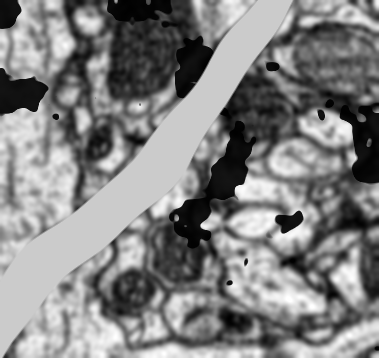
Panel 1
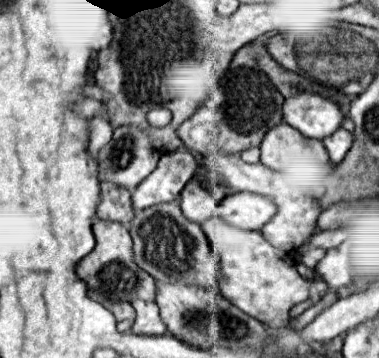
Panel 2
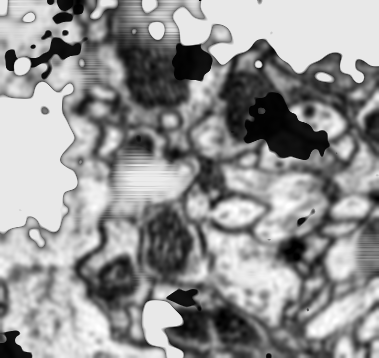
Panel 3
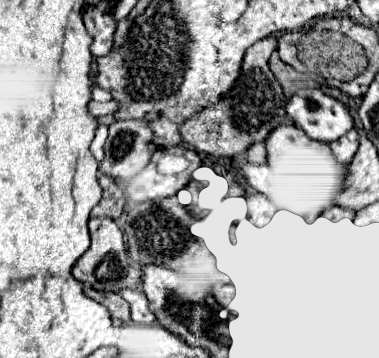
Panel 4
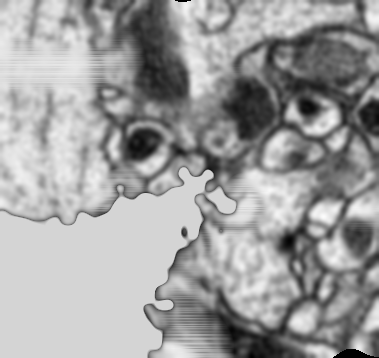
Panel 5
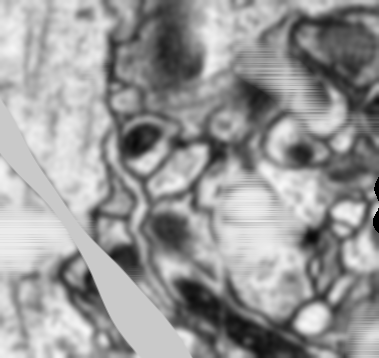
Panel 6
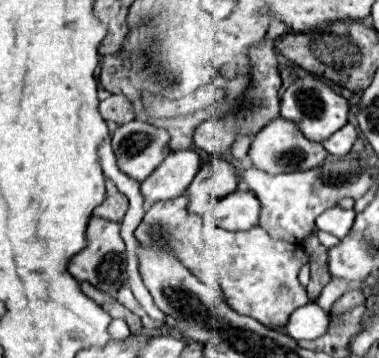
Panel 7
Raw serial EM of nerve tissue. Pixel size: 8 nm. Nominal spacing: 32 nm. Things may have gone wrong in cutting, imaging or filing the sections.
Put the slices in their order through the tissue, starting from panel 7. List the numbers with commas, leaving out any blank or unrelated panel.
7, 6, 5, 4, 3, 2, 1

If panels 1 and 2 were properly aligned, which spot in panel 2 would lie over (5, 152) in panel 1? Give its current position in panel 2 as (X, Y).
(15, 166)

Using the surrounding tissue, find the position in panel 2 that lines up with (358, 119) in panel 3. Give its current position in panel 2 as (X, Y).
(355, 112)

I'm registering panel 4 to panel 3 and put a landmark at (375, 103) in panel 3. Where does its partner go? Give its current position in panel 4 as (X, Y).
(375, 98)

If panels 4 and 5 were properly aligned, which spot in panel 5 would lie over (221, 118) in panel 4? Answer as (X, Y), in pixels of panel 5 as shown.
(228, 127)

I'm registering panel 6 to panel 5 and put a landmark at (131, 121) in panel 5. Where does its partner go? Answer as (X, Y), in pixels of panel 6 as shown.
(128, 118)

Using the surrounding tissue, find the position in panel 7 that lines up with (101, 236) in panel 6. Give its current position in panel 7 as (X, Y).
(95, 240)

